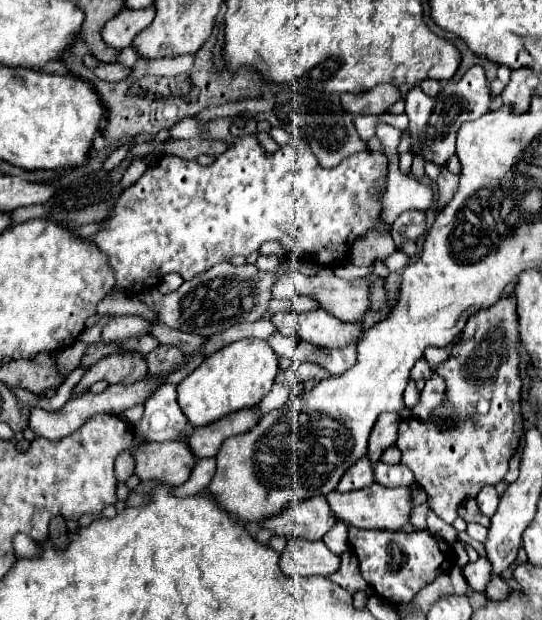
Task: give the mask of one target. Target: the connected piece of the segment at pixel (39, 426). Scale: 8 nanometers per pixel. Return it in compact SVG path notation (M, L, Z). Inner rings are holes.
M163 371L159 375L147 375L145 379L141 381L135 381L135 383L129 383L129 385L109 385L103 393L87 393L83 397L77 397L77 399L69 399L59 411L45 411L41 407L35 407L31 411L31 417L29 417L29 429L37 435L37 437L45 437L45 439L63 439L67 435L71 435L73 431L77 431L79 427L83 427L85 421L91 419L91 415L97 415L97 413L113 413L113 415L119 415L121 411L129 409L129 407L135 407L135 405L145 405L145 401L157 391L157 387L161 383L165 383L165 379L169 377L171 373Z

